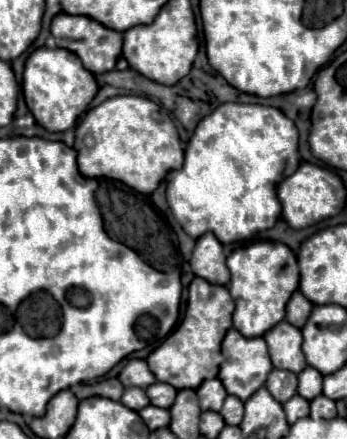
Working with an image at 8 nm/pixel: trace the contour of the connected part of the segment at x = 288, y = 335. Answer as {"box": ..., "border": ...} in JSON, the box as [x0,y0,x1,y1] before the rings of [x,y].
{"box":[265,320,307,374],"border":[[[287,320],[279,322],[273,330],[269,330],[265,336],[265,342],[269,346],[269,354],[271,354],[271,362],[275,368],[281,370],[289,370],[299,374],[301,370],[305,370],[307,362],[301,350],[301,330],[291,326]]]}

